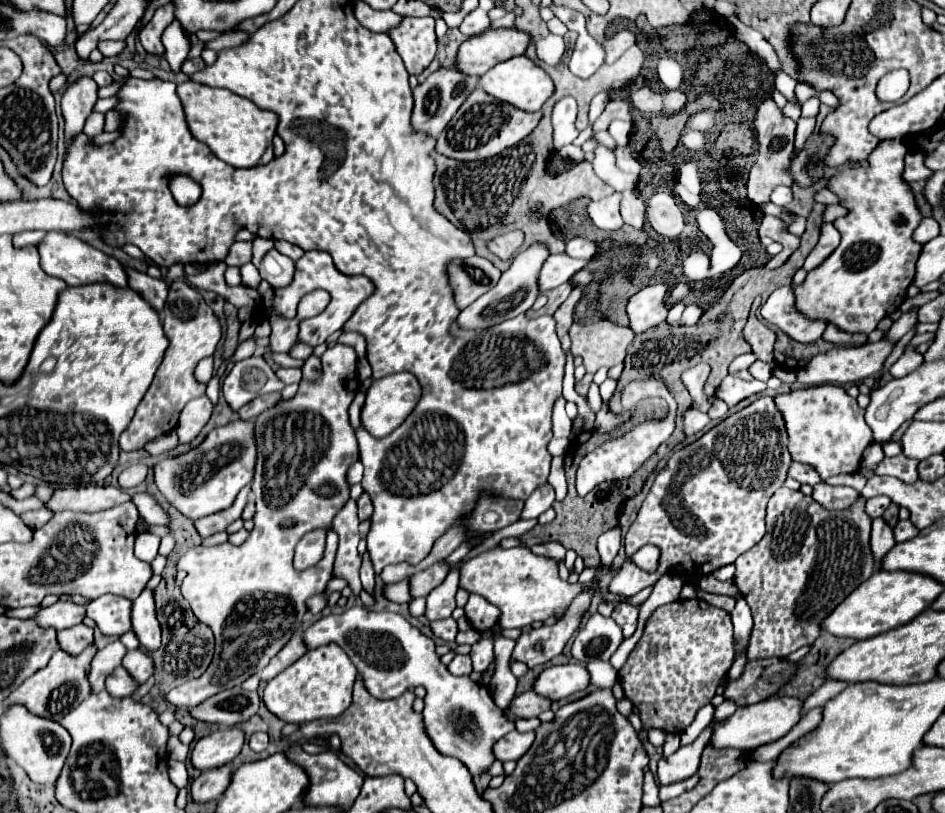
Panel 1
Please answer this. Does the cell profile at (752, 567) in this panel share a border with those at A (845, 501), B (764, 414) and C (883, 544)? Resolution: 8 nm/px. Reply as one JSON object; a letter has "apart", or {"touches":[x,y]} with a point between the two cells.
{"A":{"touches":[836,509]},"B":{"touches":[765,525]},"C":{"touches":[870,546]}}

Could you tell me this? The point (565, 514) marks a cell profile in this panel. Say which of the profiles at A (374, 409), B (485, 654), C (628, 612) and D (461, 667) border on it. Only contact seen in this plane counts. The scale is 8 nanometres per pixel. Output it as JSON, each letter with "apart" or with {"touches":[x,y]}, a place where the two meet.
{"A":"apart","B":"apart","C":"apart","D":"apart"}

